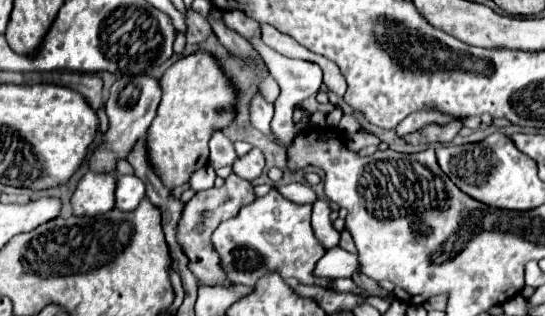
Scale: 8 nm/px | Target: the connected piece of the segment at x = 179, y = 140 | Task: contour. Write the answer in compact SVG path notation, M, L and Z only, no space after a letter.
M195 52L177 60L165 70L159 86L163 96L147 132L147 160L163 186L173 190L183 186L197 168L207 166L207 142L213 130L221 130L233 120L235 94L215 58L207 52Z

